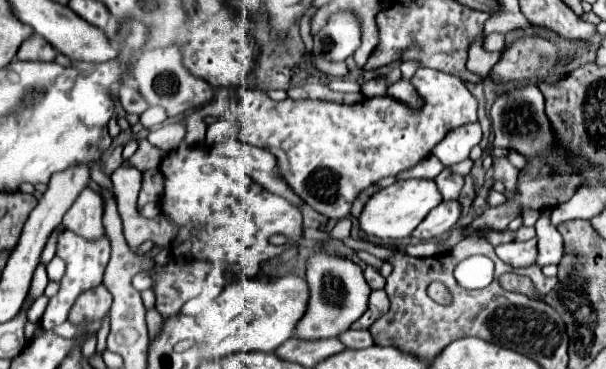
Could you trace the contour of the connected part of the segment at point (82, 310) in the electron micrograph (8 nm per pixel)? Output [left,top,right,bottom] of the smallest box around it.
[70,285,112,323]

